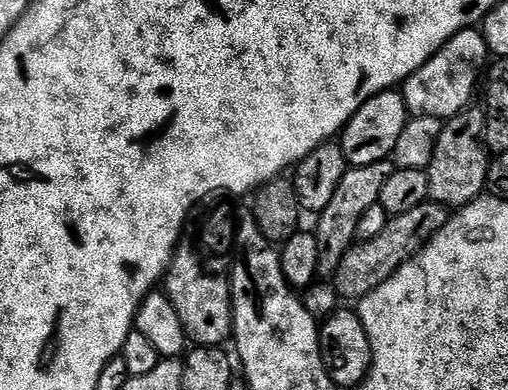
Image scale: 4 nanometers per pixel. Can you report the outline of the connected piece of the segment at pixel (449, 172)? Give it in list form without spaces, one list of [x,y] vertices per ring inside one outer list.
[[[454,124],[443,125],[438,148],[437,156],[428,168],[429,197],[443,208],[464,208],[469,202],[483,197],[485,190],[482,189],[492,178],[492,154],[484,145],[479,131],[477,134],[474,130],[457,130]]]

